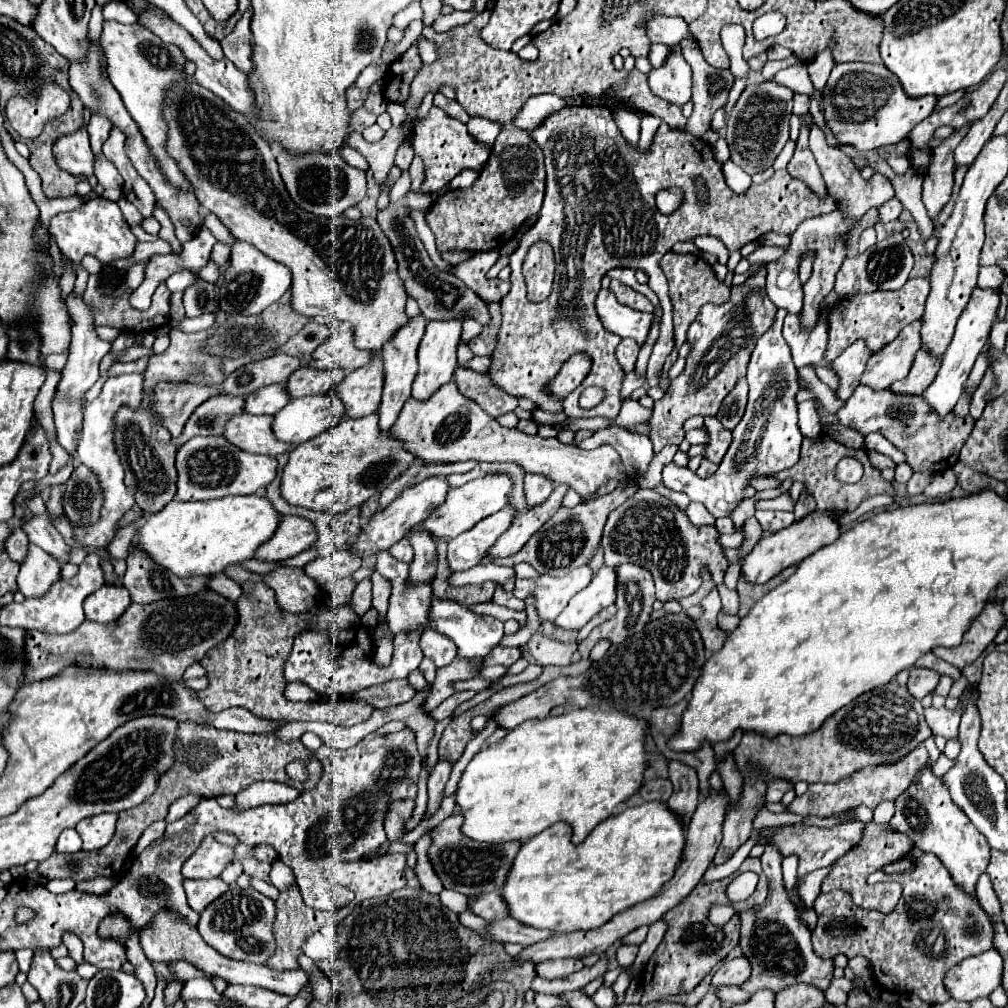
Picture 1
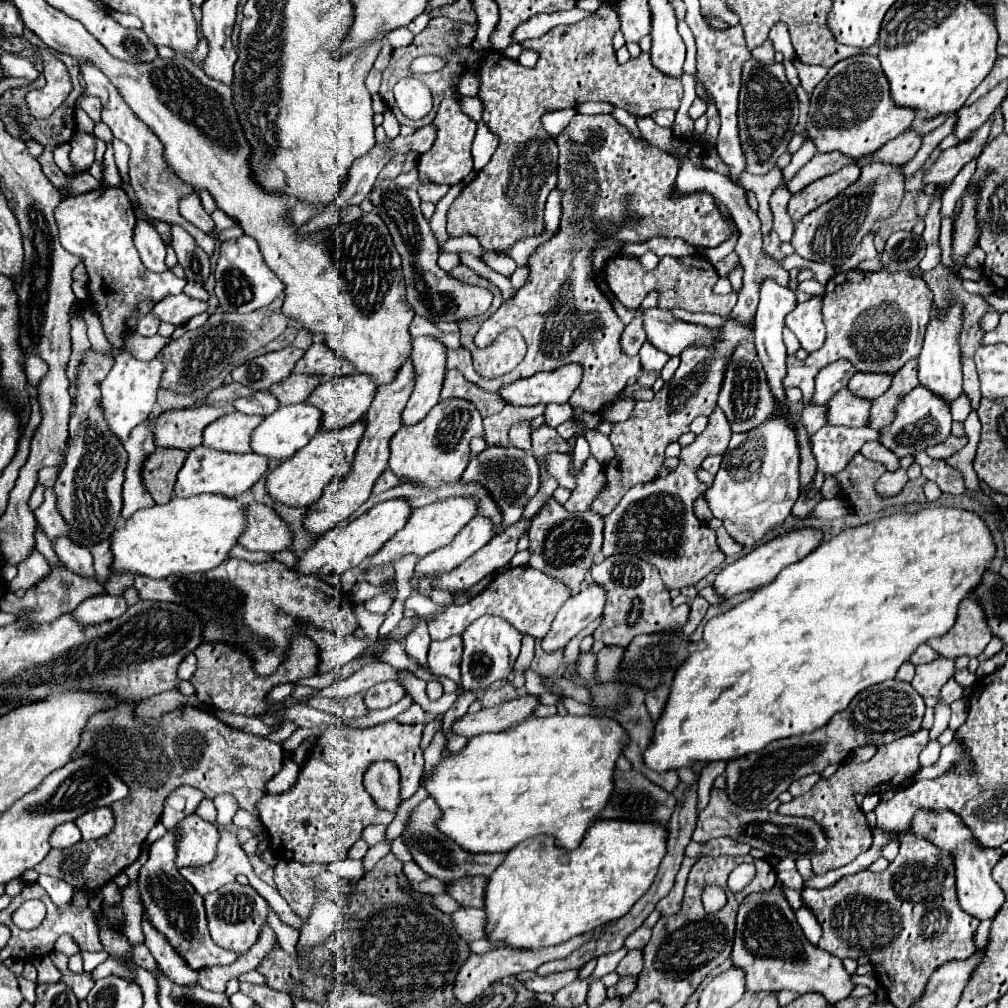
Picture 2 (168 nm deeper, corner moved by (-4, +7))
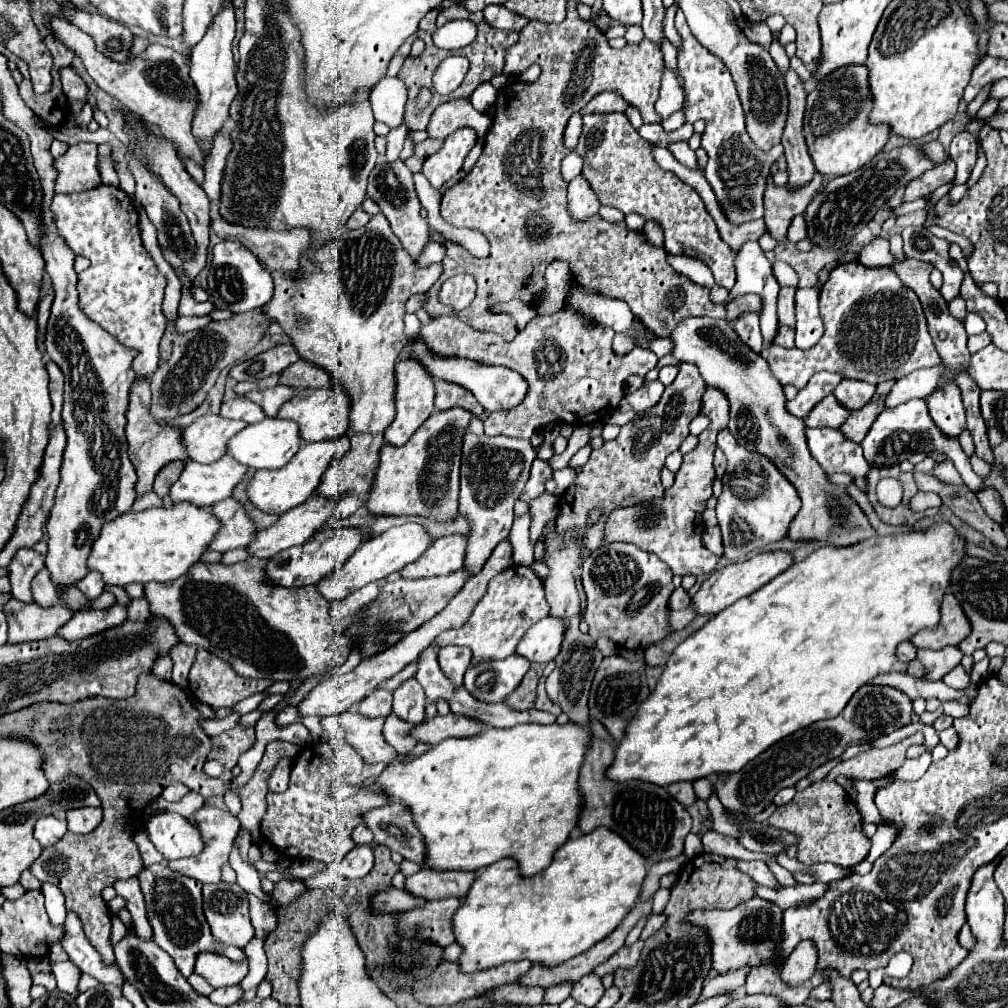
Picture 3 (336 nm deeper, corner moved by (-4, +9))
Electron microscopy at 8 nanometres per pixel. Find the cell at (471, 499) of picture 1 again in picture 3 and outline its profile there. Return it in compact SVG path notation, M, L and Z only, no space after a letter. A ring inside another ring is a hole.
M405 523L401 527L393 527L393 529L385 531L383 535L363 543L355 551L355 555L351 555L351 559L347 559L347 563L343 563L341 569L339 567L333 569L333 573L323 577L315 587L317 587L319 595L325 597L327 601L341 601L347 595L351 595L353 591L373 583L373 581L387 579L395 571L401 571L411 561L419 559L419 555L423 555L423 551L427 551L429 545L431 545L431 537L427 535L427 531L421 525Z

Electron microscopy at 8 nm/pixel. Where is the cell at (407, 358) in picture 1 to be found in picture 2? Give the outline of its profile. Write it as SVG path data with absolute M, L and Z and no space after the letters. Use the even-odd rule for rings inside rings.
M407 357L407 361L399 367L395 379L377 389L377 395L375 395L375 399L371 403L371 409L367 411L367 431L365 431L365 435L363 435L363 439L359 443L351 473L343 479L333 480L324 489L323 497L315 505L309 507L309 511L305 515L305 525L307 525L309 531L321 535L321 533L333 529L335 523L345 521L359 505L363 505L367 501L367 497L371 495L373 483L387 469L389 439L403 425L401 423L401 413L403 413L403 407L407 405L409 395L413 393L413 387L415 387L415 369L413 369L413 363L411 363L411 357Z

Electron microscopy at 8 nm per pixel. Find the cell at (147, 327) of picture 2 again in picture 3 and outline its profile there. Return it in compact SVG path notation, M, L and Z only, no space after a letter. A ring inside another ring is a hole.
M99 185L83 193L57 193L51 209L67 245L91 261L89 269L79 273L77 281L81 311L119 343L137 349L135 373L137 377L151 377L159 363L159 341L167 325L161 311L167 279L157 271L151 253L141 241L133 201L119 187Z

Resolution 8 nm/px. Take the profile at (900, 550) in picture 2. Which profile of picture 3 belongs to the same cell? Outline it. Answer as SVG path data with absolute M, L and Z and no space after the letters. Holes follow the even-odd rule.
M947 521L935 523L929 531L915 531L911 535L889 535L889 537L877 537L877 539L867 539L863 543L857 543L855 547L819 547L813 551L807 559L793 563L787 571L777 575L773 581L769 581L765 587L759 591L739 599L737 603L729 605L715 617L711 617L699 631L695 631L691 637L687 637L669 657L665 663L665 669L655 685L655 691L649 693L649 697L639 705L637 713L625 727L625 737L619 741L615 749L615 759L607 767L605 777L611 781L645 781L653 783L659 787L669 787L671 783L679 781L695 781L701 777L709 777L713 773L737 773L743 769L751 759L761 755L765 749L769 749L773 743L781 741L783 737L815 723L821 719L831 719L837 717L847 701L853 697L853 693L863 687L869 679L881 675L881 673L891 673L891 671L905 671L905 663L899 663L895 659L895 647L901 641L911 639L921 629L935 627L939 623L939 599L943 599L951 571L959 559L965 557L963 551L963 537L955 533L955 529Z

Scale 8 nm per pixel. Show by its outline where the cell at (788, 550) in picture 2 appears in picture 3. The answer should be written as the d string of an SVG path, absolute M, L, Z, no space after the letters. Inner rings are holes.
M775 551L775 553L761 553L761 555L757 555L757 557L753 557L753 559L745 561L745 563L727 565L727 567L723 567L719 571L713 571L711 577L705 579L701 589L691 597L691 607L693 607L693 611L697 615L717 615L719 611L723 611L725 607L729 607L737 599L755 593L765 583L769 583L773 577L783 573L791 565L791 561L793 561L791 555L787 555L783 551Z

